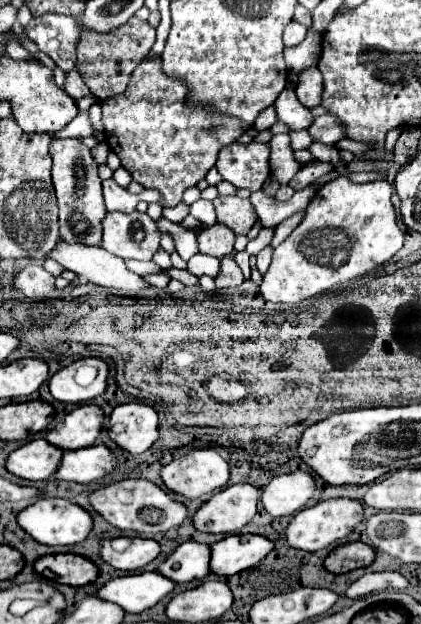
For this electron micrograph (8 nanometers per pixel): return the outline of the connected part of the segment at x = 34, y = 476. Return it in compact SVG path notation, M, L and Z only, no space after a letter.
M33 439L9 453L5 469L11 475L27 481L51 479L57 465L61 463L61 455L63 451L55 445L45 443L45 439Z

